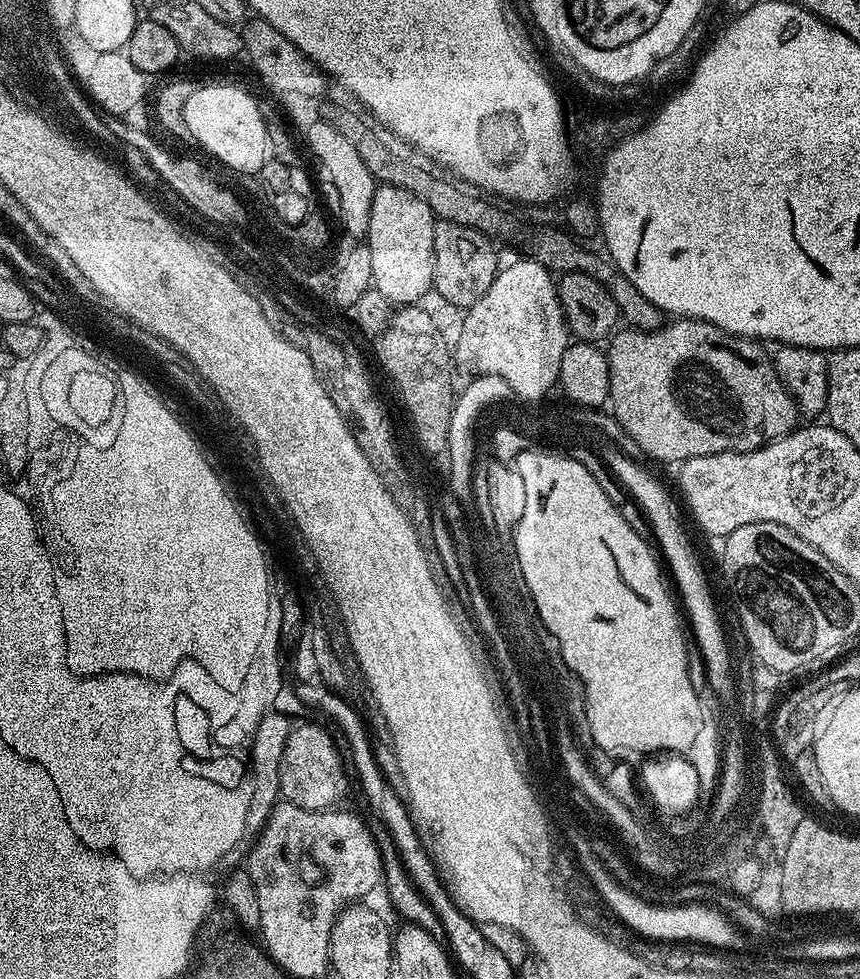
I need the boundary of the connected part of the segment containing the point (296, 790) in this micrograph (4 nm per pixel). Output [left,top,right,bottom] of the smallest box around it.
[280,724,350,812]

